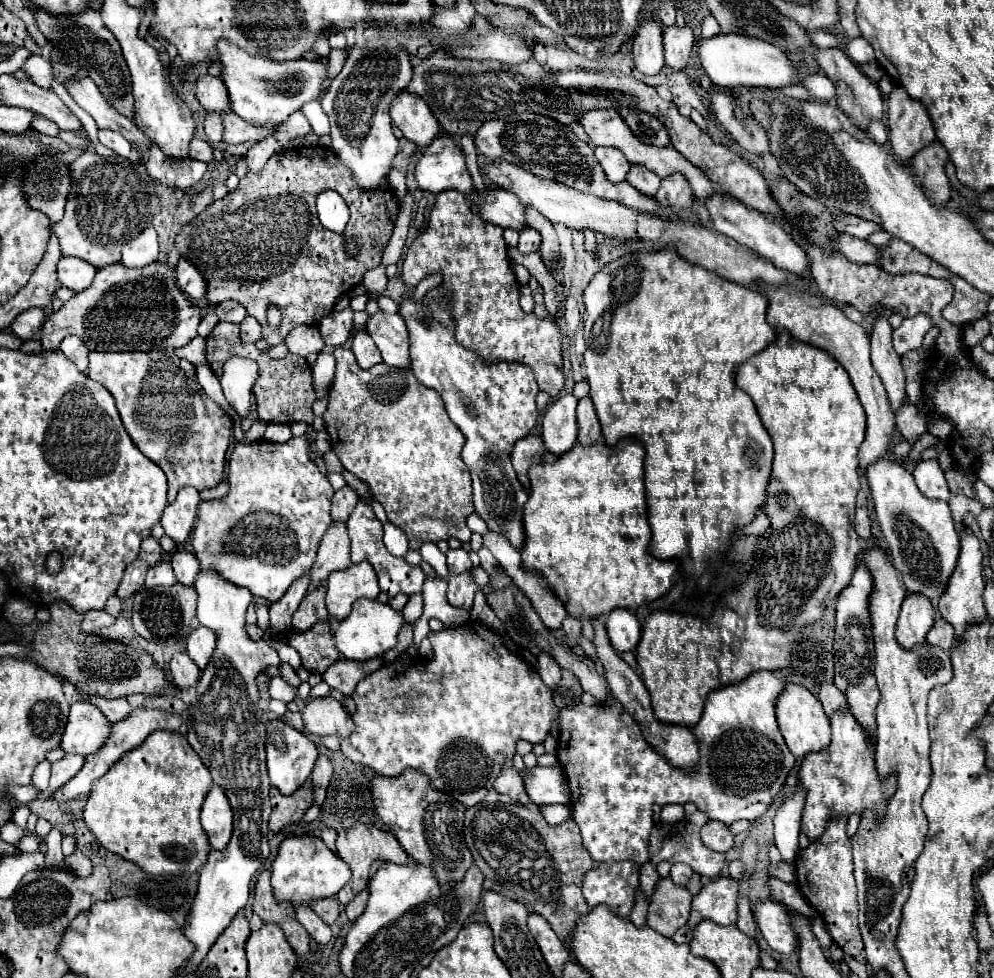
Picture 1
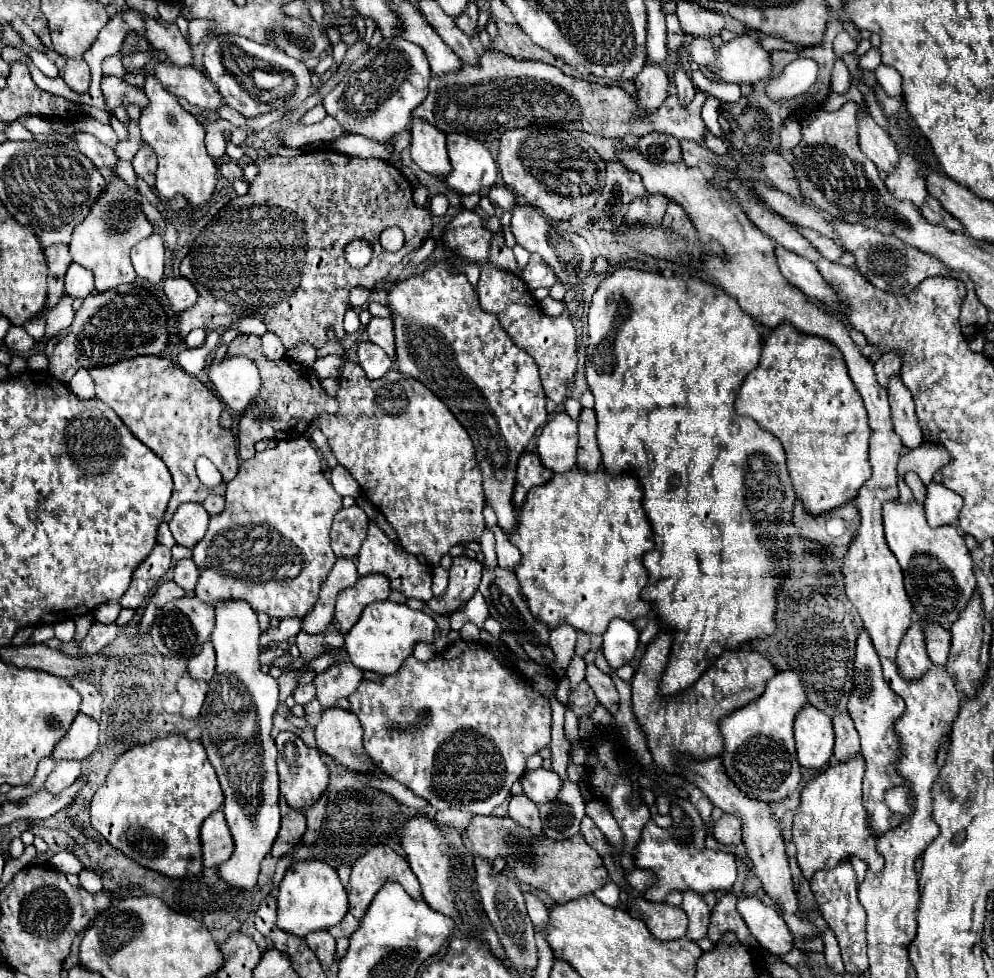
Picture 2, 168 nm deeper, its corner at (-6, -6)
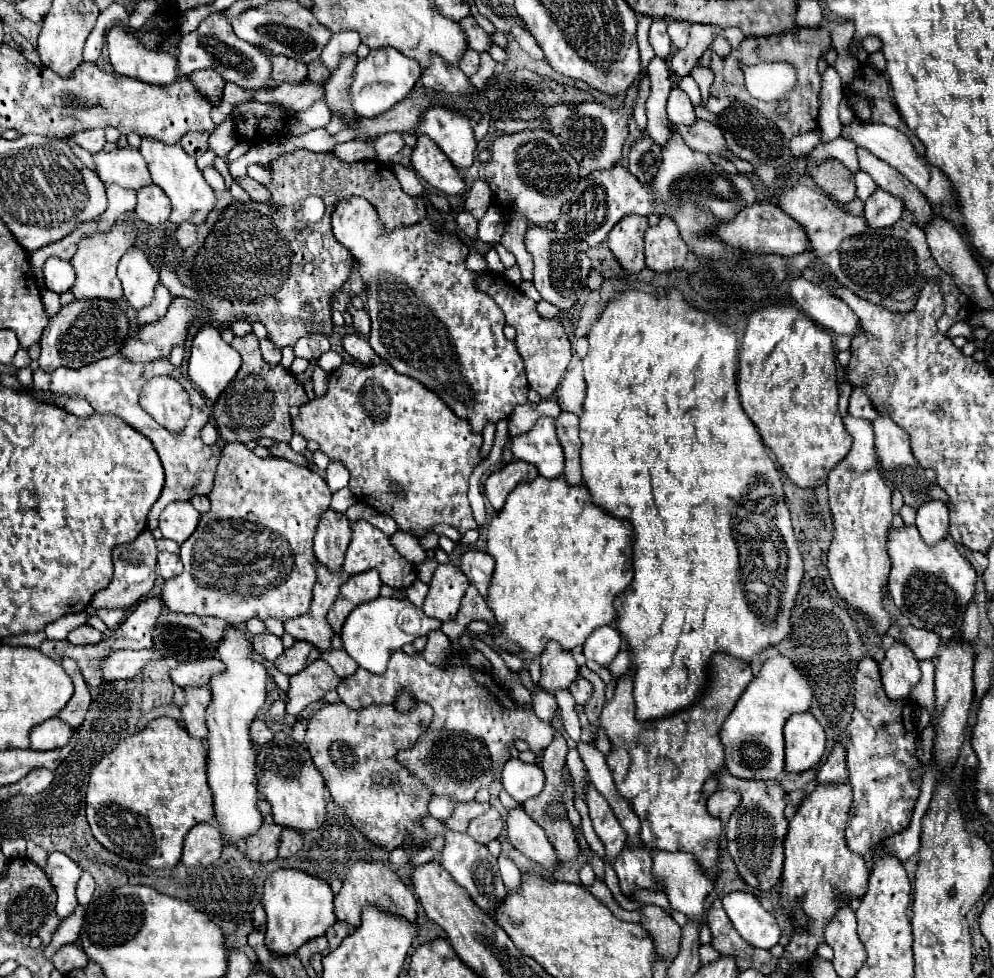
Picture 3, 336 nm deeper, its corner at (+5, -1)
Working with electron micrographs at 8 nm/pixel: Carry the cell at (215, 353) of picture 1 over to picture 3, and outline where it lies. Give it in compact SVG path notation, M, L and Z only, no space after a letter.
M255 334L235 338L231 342L231 346L237 348L237 352L241 354L243 366L239 368L233 382L221 392L221 396L217 398L217 402L213 406L213 420L215 420L219 436L225 442L249 444L257 438L273 438L277 442L287 442L289 444L289 440L293 436L289 408L291 406L303 406L305 402L309 402L303 386L281 364L279 366L269 366L261 358L259 340L257 340Z

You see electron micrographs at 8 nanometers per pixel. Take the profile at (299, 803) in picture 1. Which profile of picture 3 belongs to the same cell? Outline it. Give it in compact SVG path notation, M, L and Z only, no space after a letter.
M257 798L257 808L261 810L263 824L255 834L245 838L245 856L253 862L269 862L277 858L277 844L283 828L273 822L265 798Z

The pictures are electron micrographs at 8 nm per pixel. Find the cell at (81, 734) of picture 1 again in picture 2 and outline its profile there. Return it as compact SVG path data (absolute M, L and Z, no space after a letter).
M78 713L72 727L70 727L70 731L54 747L52 757L84 761L98 747L98 735L100 735L98 721L94 721L92 717L88 717L84 713Z

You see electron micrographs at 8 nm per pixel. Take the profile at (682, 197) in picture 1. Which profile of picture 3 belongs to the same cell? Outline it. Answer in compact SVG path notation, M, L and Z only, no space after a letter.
M663 216L661 222L645 232L645 262L655 272L669 272L685 264L687 244L679 236L673 218Z

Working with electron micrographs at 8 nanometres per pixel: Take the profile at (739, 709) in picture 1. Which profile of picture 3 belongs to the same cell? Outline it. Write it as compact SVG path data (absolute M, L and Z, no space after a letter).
M771 656L737 700L733 712L721 728L725 746L725 766L733 776L777 782L783 772L783 726L791 714L807 712L813 704L809 680L787 656Z

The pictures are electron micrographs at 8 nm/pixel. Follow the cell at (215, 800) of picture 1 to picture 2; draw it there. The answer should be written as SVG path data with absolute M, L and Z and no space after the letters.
M222 809L214 811L202 823L200 841L202 841L202 853L204 853L204 867L216 867L228 861L228 857L234 851L234 839L226 825Z

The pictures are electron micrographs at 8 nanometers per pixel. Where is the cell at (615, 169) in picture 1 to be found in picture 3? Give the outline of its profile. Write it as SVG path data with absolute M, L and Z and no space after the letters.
M671 132L671 138L663 146L663 162L659 166L659 172L651 188L641 186L641 183L619 164L613 170L593 172L587 178L579 180L573 198L569 202L569 210L567 214L561 214L561 218L555 222L555 230L559 234L567 234L573 240L583 240L589 246L597 246L605 242L611 228L629 214L639 214L639 216L655 214L661 218L673 206L695 204L701 210L711 212L717 220L727 222L741 208L753 202L755 202L755 190L747 176L719 174L717 166L709 160L707 154L691 150L683 142L679 132Z

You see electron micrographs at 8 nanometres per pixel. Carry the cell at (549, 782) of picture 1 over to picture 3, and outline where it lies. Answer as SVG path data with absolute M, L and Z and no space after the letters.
M509 758L503 766L503 788L509 796L513 796L519 804L525 800L539 796L545 786L545 774L539 764L525 764L519 758Z

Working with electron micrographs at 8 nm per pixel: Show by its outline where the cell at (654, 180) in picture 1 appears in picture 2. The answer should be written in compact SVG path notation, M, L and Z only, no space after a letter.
M644 195L644 197L636 197L626 213L626 223L660 223L664 217L668 205L668 197L666 195Z

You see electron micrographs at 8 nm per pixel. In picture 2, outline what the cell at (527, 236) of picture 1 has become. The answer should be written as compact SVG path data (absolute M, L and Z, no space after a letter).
M534 259L524 267L522 279L524 279L524 283L526 283L530 289L552 287L552 285L556 283L556 275L554 275L554 271L552 271L546 263L542 263L542 261L534 261Z

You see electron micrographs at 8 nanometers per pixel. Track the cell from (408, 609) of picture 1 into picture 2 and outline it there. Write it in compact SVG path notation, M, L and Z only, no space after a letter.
M454 557L450 567L450 583L442 597L432 597L426 605L434 613L452 613L456 603L466 603L478 589L482 575L482 565L468 557Z

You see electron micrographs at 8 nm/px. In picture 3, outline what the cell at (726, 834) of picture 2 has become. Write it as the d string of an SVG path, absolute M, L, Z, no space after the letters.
M717 788L707 802L707 808L713 816L721 818L723 824L727 824L731 812L737 808L737 804L741 802L741 792L735 788Z

